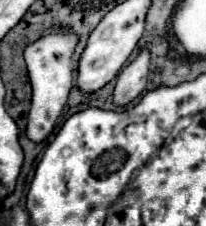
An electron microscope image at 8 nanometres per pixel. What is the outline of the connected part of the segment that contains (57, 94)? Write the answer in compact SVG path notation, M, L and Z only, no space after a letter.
M59 30L53 34L45 34L25 50L25 64L29 72L29 82L33 88L31 110L29 110L29 124L27 124L27 138L33 142L43 142L51 134L57 124L57 118L67 102L69 90L73 88L73 62L71 54L75 50L77 38L67 30Z

